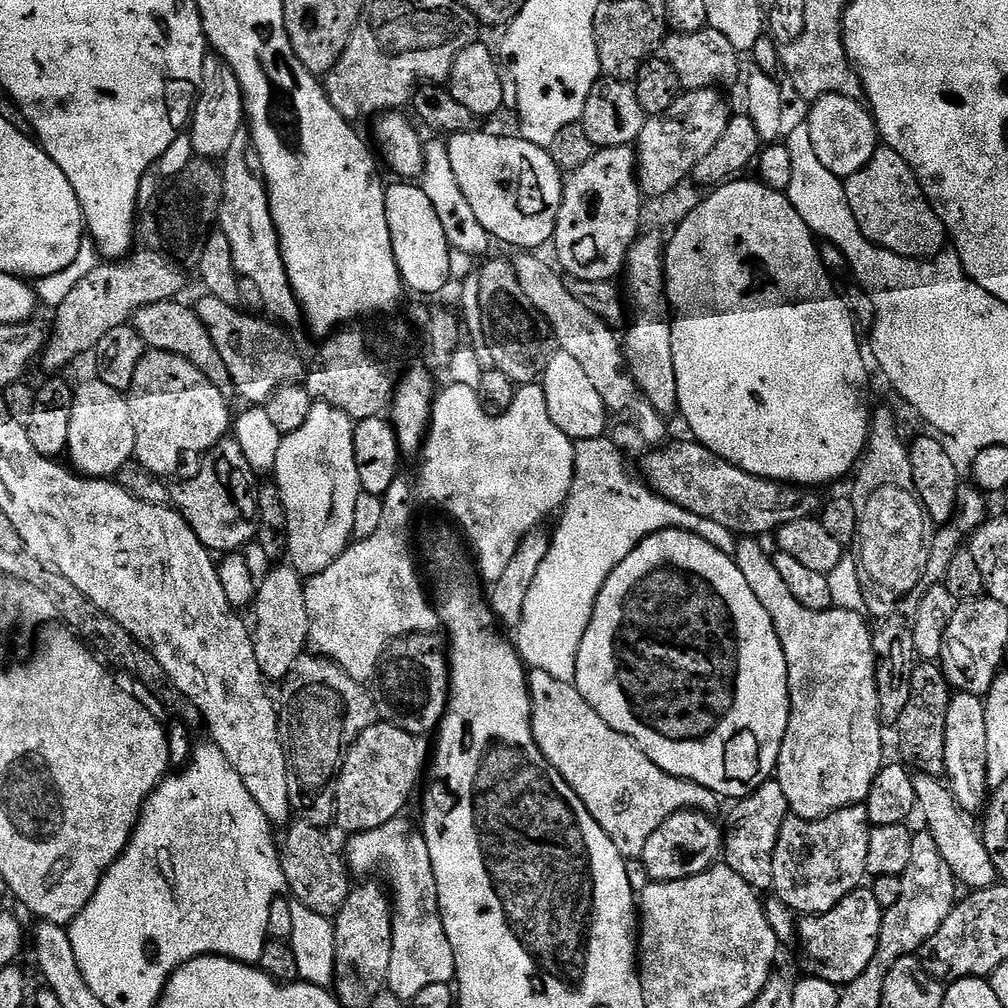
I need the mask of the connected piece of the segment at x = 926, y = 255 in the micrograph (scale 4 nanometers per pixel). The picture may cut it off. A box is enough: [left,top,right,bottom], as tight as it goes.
[846,146,945,262]

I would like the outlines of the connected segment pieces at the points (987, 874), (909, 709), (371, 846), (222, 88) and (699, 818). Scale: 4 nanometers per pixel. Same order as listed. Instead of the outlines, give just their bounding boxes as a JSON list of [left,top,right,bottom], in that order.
[[916,782,997,890],[898,662,950,778],[346,818,456,1000],[190,59,245,161],[642,810,725,884]]

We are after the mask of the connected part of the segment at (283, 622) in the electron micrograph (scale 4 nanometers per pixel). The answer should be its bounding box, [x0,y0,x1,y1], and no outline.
[252,575,309,681]

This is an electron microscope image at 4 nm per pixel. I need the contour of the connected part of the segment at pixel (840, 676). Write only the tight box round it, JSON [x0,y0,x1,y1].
[734,548,885,821]

